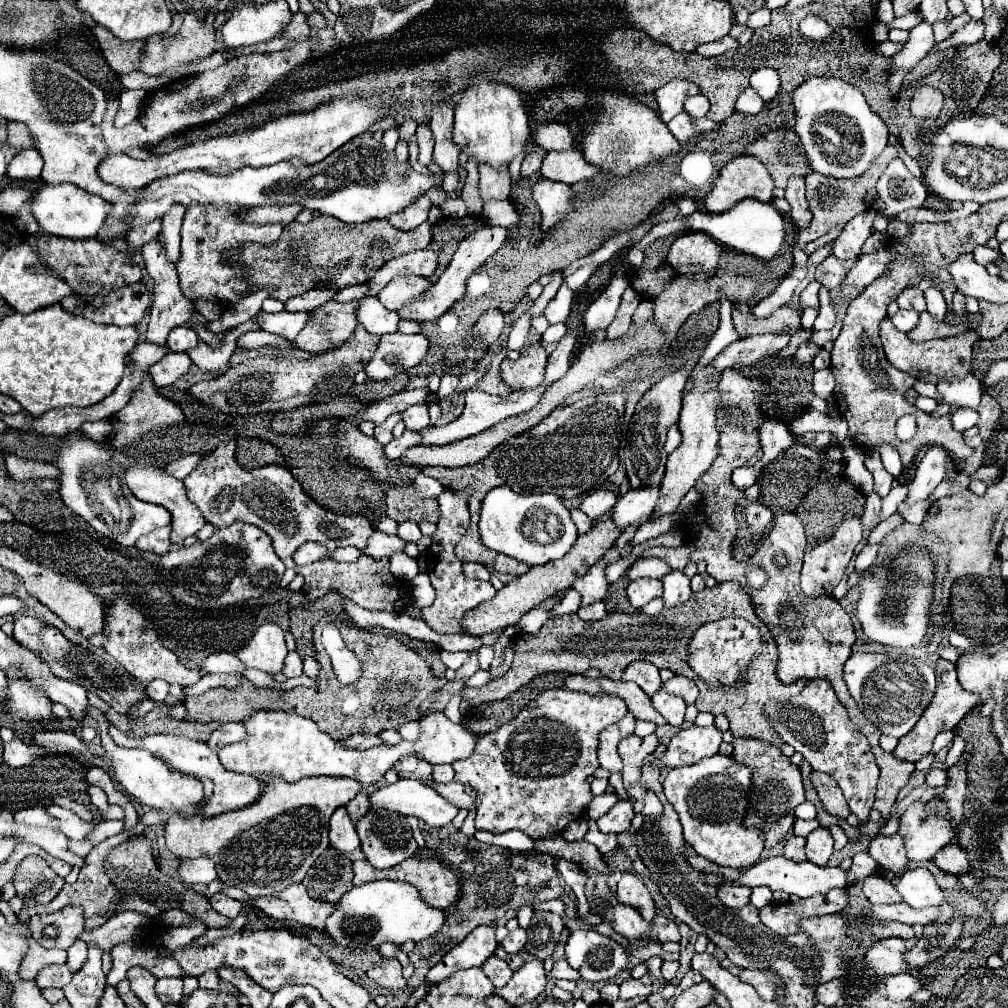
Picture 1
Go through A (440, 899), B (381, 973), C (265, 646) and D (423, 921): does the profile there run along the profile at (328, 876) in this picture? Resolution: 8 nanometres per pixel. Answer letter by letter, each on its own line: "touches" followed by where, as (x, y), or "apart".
A: touches (352, 872)
B: apart
C: apart
D: touches (343, 895)

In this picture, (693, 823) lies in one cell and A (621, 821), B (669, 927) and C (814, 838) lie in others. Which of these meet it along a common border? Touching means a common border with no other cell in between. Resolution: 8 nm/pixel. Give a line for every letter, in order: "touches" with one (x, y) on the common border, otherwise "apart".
A: apart
B: apart
C: apart

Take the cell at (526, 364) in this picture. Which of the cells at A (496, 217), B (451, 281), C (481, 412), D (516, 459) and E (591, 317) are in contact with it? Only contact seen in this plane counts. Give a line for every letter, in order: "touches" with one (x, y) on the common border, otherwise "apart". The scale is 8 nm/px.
A: apart
B: apart
C: touches (527, 388)
D: apart
E: apart

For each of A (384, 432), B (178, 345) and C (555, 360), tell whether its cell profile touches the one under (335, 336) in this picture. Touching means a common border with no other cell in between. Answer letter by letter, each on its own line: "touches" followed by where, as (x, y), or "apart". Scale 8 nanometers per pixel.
A: apart
B: apart
C: apart

